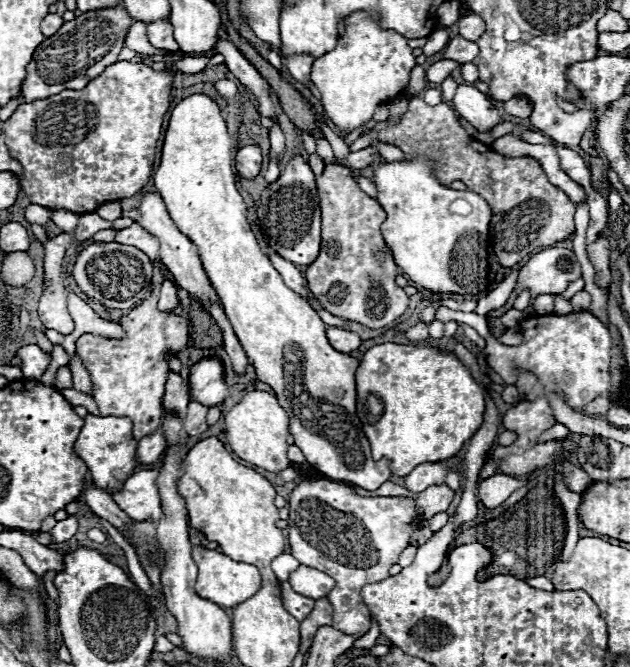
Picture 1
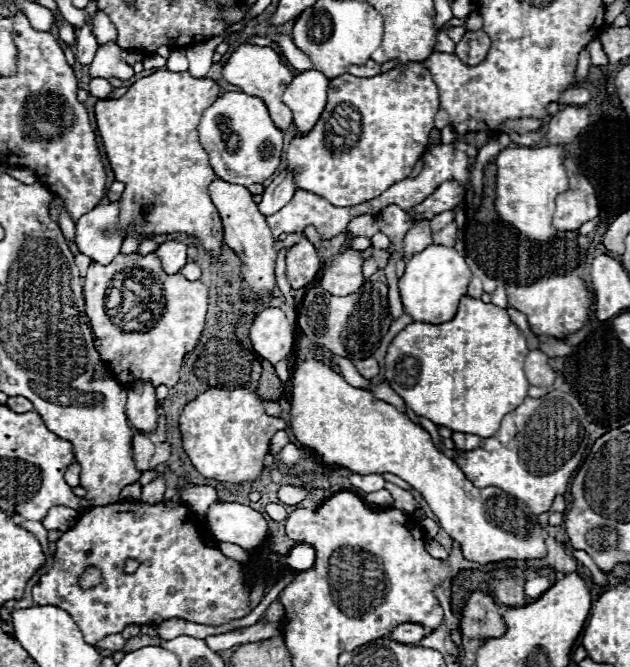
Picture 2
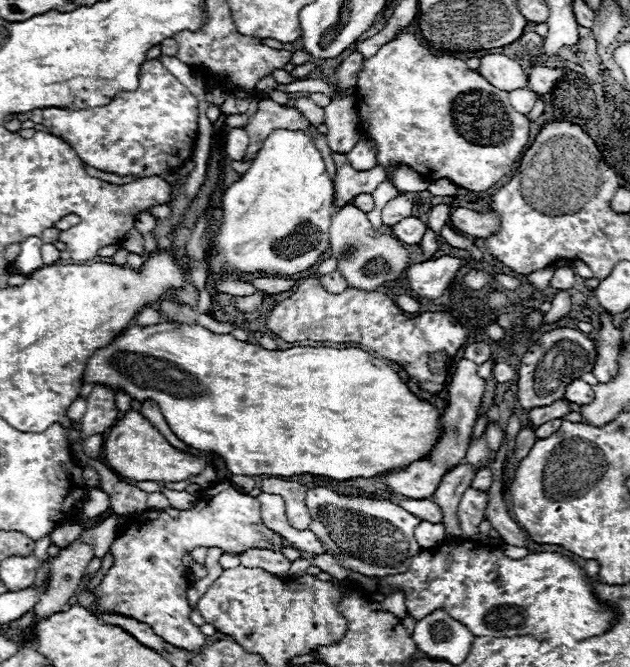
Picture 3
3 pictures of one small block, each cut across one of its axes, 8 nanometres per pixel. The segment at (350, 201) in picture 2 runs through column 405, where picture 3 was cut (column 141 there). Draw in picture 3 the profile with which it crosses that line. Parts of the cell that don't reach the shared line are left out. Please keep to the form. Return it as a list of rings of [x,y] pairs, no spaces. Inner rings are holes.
[[[146,60],[140,68],[140,86],[134,92],[120,92],[114,98],[98,108],[72,110],[72,108],[44,108],[44,126],[50,134],[62,138],[70,148],[78,154],[78,158],[106,174],[116,176],[134,176],[134,178],[148,178],[148,176],[162,176],[168,172],[176,172],[184,166],[186,160],[192,160],[194,148],[194,134],[198,132],[198,100],[196,96],[180,84],[160,60]]]

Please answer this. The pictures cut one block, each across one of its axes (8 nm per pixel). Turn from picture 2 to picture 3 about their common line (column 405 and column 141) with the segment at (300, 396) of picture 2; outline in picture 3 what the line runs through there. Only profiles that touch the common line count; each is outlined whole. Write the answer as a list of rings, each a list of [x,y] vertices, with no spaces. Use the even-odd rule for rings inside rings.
[[[130,408],[114,426],[108,430],[104,440],[104,458],[114,474],[132,482],[132,480],[154,480],[154,482],[182,482],[192,476],[198,476],[206,464],[212,464],[212,458],[202,454],[190,454],[174,448],[138,410]]]

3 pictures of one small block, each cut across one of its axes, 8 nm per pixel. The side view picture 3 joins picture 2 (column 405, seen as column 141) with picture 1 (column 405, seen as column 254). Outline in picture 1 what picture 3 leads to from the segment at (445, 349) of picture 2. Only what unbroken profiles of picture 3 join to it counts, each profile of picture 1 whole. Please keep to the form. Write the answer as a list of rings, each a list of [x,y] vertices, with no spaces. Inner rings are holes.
[[[392,342],[372,346],[360,360],[356,386],[356,414],[372,446],[372,458],[388,458],[392,474],[396,476],[408,476],[422,462],[442,462],[452,458],[482,424],[484,394],[474,382],[470,370],[456,358],[456,354],[446,350]]]

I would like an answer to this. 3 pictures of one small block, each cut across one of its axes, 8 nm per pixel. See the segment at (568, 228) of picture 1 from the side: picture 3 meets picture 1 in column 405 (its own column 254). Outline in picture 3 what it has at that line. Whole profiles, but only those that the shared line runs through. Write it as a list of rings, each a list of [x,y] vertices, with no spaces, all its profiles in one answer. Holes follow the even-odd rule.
[[[268,98],[260,100],[256,114],[250,118],[250,124],[244,126],[244,130],[250,136],[250,146],[248,146],[246,158],[254,158],[254,154],[260,150],[262,142],[276,128],[304,130],[304,128],[308,128],[308,120],[296,108],[280,106]]]

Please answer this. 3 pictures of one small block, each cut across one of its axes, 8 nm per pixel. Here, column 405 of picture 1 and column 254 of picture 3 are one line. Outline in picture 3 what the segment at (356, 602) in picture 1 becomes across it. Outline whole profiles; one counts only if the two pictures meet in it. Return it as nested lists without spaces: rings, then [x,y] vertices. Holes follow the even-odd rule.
[[[216,482],[202,490],[194,508],[180,510],[178,518],[170,518],[166,510],[146,510],[132,518],[124,532],[110,544],[114,562],[94,592],[98,596],[96,608],[148,624],[172,646],[200,650],[208,636],[190,620],[192,606],[186,592],[192,580],[184,566],[184,556],[198,546],[218,546],[224,554],[244,554],[250,548],[280,552],[286,542],[262,522],[258,498],[236,490],[230,482]]]

